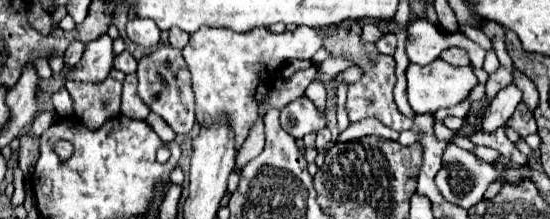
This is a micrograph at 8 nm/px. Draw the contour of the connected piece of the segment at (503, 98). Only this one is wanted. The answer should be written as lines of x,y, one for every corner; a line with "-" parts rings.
510,84
510,86
502,88
494,96
494,100
490,102
490,110
486,112
484,122
482,122
482,130
492,132
498,126
504,126
520,100
522,100
522,92
520,92
520,88
516,84

